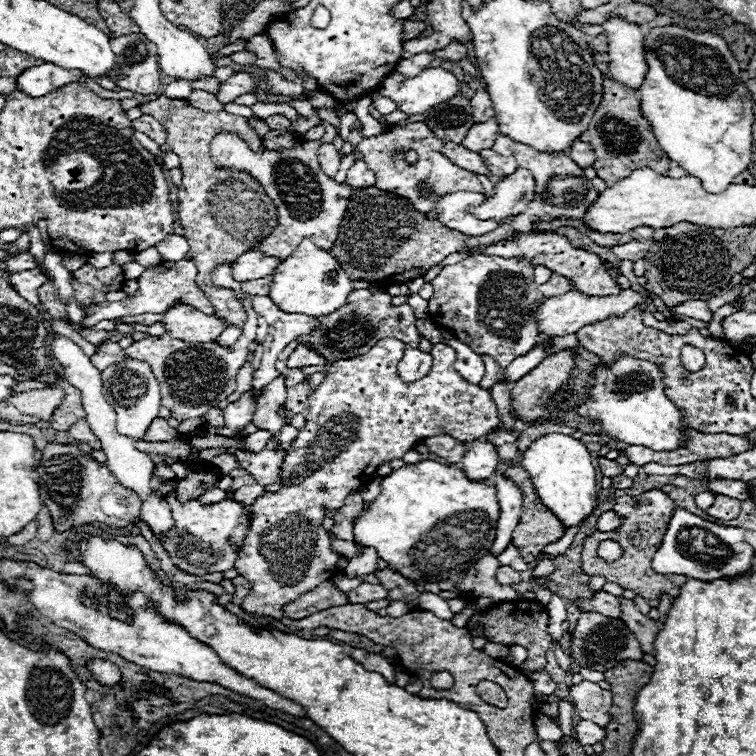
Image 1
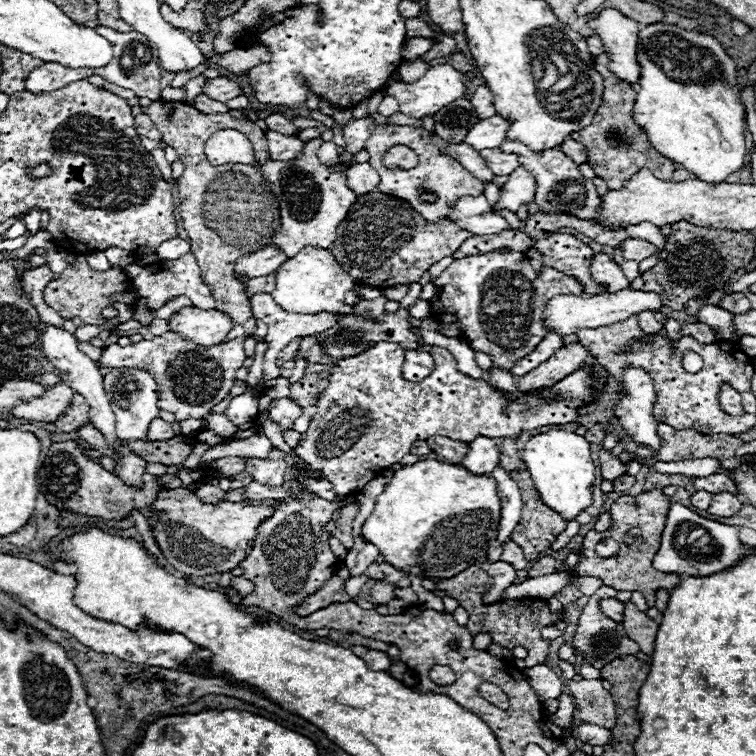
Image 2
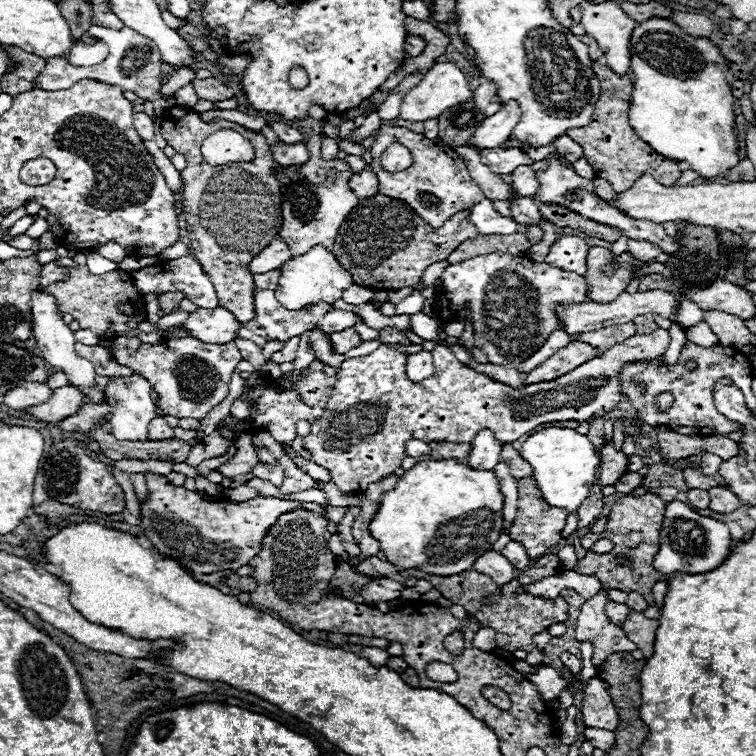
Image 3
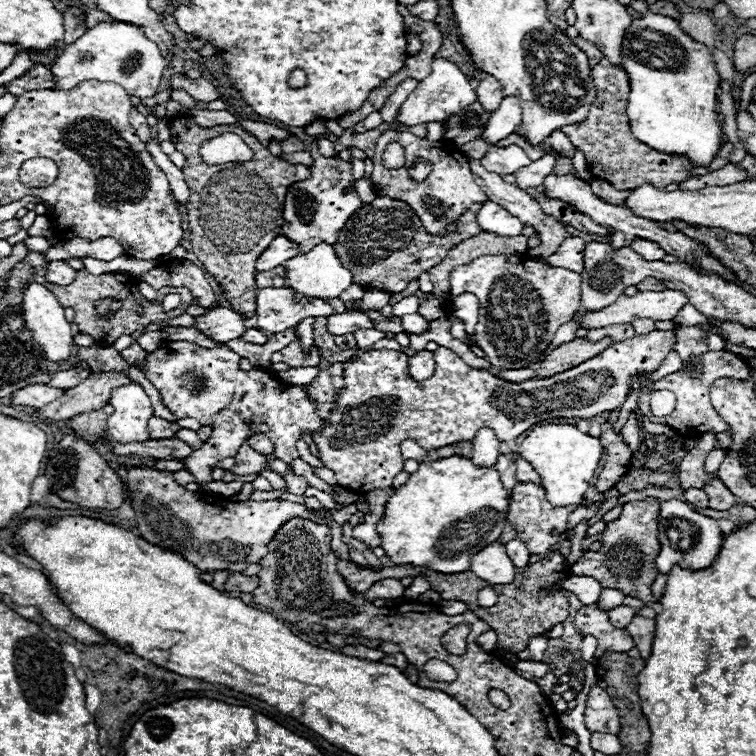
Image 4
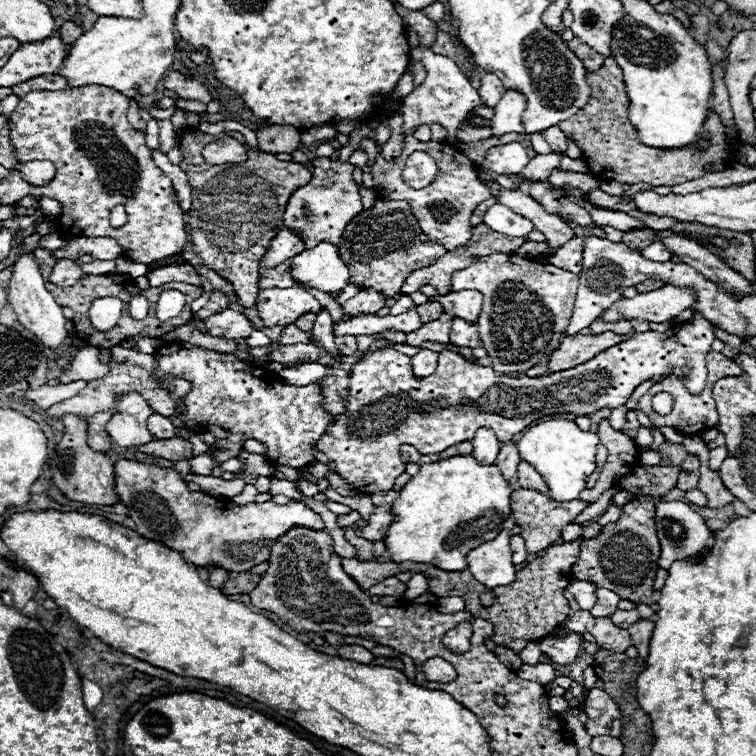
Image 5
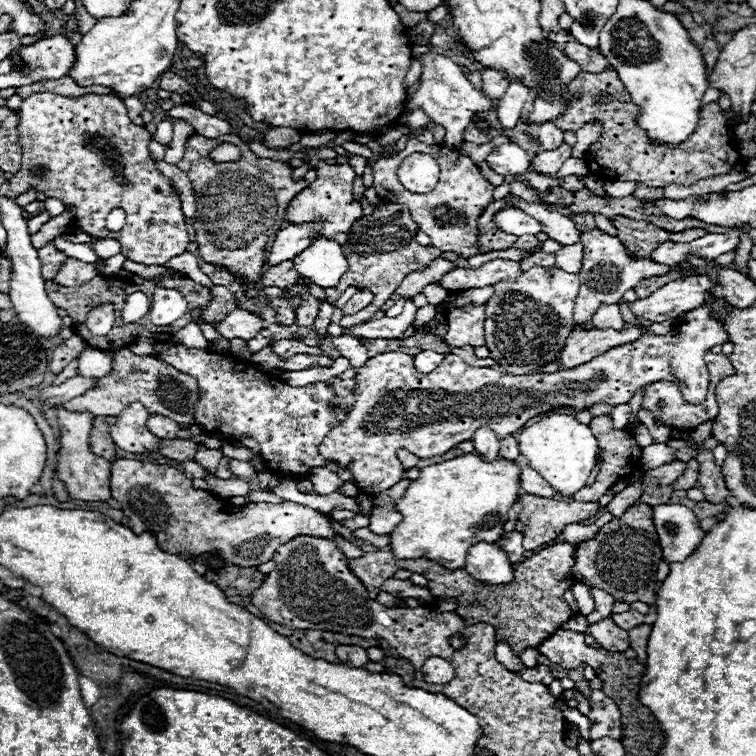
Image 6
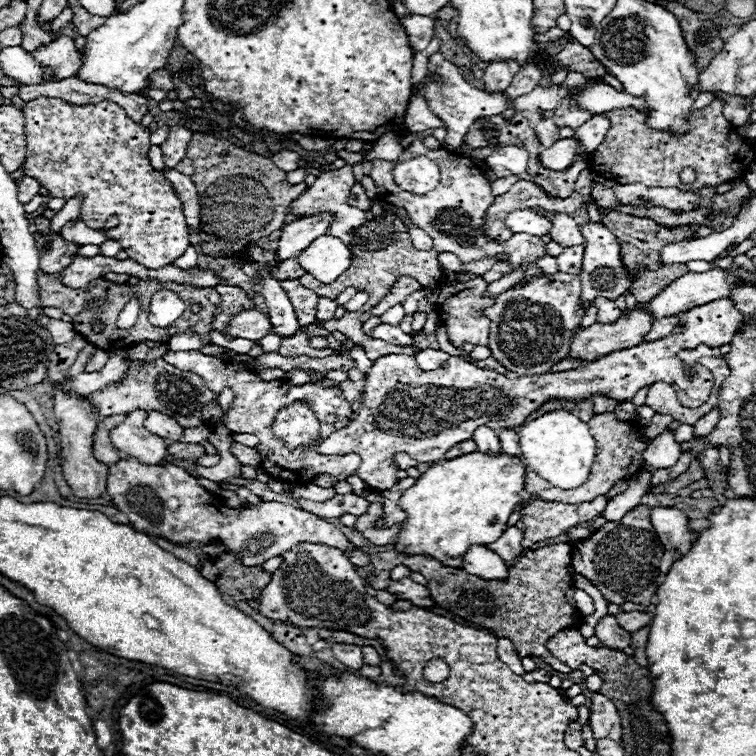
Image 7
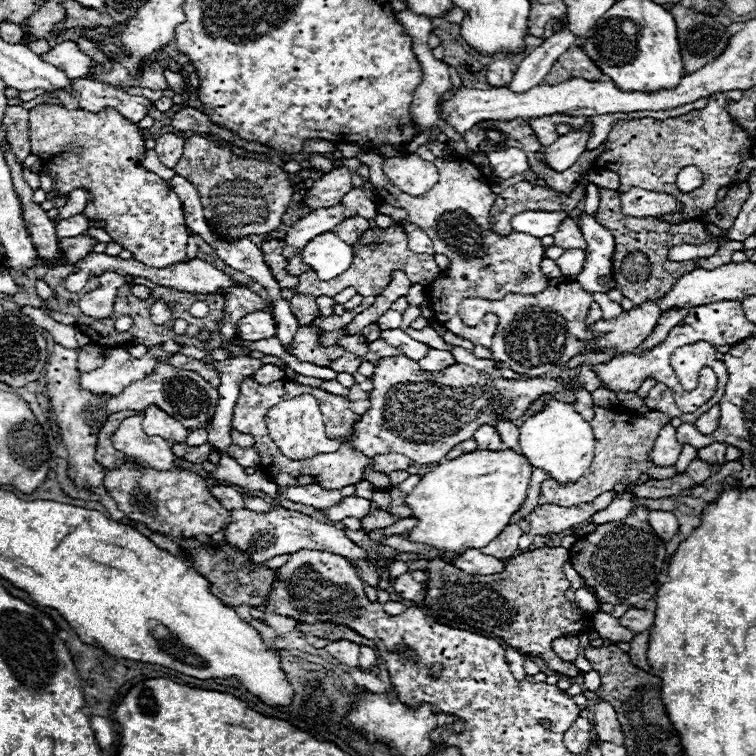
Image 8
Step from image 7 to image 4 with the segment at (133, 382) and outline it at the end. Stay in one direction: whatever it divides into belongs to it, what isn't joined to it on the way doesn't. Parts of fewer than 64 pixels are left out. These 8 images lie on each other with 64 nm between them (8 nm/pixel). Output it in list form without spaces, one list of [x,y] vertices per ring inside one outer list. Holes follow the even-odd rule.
[[[132,342],[132,346],[130,346],[130,348],[126,348],[126,350],[122,350],[122,352],[120,352],[120,356],[122,356],[130,366],[134,366],[134,362],[136,362],[136,360],[144,360],[144,350],[140,348],[140,344],[138,344],[138,342]],[[116,372],[94,374],[88,380],[80,382],[78,386],[66,390],[60,398],[50,402],[48,406],[40,408],[38,414],[42,418],[56,422],[56,420],[68,420],[72,416],[90,410],[98,410],[100,406],[108,404],[112,388],[124,386],[124,382],[130,382],[130,378],[126,378],[124,374],[116,374]]]

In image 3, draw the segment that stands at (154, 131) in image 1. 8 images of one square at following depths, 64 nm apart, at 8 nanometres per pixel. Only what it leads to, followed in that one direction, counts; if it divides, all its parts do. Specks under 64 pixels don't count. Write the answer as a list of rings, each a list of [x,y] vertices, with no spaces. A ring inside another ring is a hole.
[[[144,112],[135,113],[133,116],[133,128],[140,134],[140,138],[154,138],[154,122]]]

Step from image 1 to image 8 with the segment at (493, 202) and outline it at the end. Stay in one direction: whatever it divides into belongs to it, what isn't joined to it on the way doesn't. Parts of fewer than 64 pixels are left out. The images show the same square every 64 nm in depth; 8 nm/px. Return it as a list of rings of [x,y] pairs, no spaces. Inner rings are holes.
[[[586,124],[566,136],[560,136],[552,146],[546,146],[544,150],[546,164],[556,172],[564,172],[572,164],[576,164],[576,158],[586,150],[588,130],[590,126]]]

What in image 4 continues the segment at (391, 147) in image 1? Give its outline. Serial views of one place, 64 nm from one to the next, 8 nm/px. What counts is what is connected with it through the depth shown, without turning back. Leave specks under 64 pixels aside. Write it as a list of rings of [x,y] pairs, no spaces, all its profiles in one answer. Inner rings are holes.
[[[384,130],[376,142],[376,150],[374,150],[374,172],[372,172],[372,180],[376,182],[376,192],[384,194],[388,198],[396,198],[396,200],[404,200],[406,204],[410,204],[410,208],[416,212],[416,216],[422,220],[424,228],[430,234],[442,234],[448,222],[454,222],[460,214],[464,214],[472,204],[486,200],[486,194],[480,190],[480,186],[474,182],[474,176],[468,168],[468,160],[466,156],[458,150],[452,148],[452,154],[446,152],[440,144],[430,142],[426,138],[418,138],[414,134],[410,134],[408,130]],[[390,142],[400,142],[406,148],[406,166],[398,168],[398,170],[386,170],[380,162],[382,150],[384,146],[388,146]],[[416,160],[428,160],[432,164],[432,172],[428,174],[428,178],[424,182],[412,182],[408,170],[416,164]]]

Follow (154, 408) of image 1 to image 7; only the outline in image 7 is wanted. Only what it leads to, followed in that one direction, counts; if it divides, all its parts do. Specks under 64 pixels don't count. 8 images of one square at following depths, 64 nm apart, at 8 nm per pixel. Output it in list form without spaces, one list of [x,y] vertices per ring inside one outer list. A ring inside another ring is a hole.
[[[136,409],[129,413],[122,424],[118,424],[112,432],[112,444],[130,454],[132,458],[144,462],[144,464],[160,464],[162,460],[166,460],[168,452],[166,452],[166,442],[164,438],[148,432],[144,428],[144,420],[147,412]]]

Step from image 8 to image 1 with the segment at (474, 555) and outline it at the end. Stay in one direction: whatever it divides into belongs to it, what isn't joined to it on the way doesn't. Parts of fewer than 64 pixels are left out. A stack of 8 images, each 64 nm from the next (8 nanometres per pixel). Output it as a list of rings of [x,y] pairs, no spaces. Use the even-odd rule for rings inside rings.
[[[500,566],[498,574],[496,574],[496,580],[504,582],[504,584],[518,584],[518,582],[522,582],[522,576],[520,576],[520,572],[512,570],[510,566]]]

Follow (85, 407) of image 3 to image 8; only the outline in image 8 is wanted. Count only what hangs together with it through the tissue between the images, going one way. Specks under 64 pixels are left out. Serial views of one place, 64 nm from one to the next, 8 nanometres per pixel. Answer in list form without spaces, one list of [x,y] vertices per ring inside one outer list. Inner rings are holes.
[[[124,410],[124,412],[116,412],[116,414],[110,414],[104,422],[104,426],[100,428],[98,432],[98,444],[96,444],[96,460],[106,468],[106,470],[114,470],[116,466],[124,464],[126,458],[122,454],[122,460],[118,458],[118,450],[112,446],[112,434],[116,432],[116,426],[120,426],[120,422],[128,416],[132,416],[134,412],[130,410]]]

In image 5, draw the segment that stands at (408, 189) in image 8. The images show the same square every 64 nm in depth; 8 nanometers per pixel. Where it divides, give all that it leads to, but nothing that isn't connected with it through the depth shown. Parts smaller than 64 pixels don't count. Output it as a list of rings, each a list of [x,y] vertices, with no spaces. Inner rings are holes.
[[[414,152],[406,160],[406,168],[404,168],[404,180],[412,186],[412,188],[424,188],[428,186],[428,182],[432,182],[432,178],[436,176],[436,162],[425,152]]]

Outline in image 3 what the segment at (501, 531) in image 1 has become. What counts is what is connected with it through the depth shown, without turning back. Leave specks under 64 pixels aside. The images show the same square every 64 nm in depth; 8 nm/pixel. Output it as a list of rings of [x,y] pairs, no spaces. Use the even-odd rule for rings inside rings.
[[[498,462],[494,466],[494,474],[500,482],[500,490],[504,494],[504,532],[510,530],[514,518],[516,518],[516,508],[518,508],[518,486],[516,486],[516,478],[512,478],[508,464],[506,462]]]

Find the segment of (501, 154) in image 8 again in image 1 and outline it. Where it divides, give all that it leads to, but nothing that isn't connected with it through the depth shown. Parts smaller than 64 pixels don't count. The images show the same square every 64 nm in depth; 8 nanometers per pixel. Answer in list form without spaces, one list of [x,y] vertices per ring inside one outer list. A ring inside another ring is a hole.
[[[480,150],[478,154],[484,158],[490,174],[494,174],[494,176],[504,178],[504,176],[516,172],[516,168],[518,168],[518,164],[516,164],[514,158],[504,158],[504,156],[496,154],[494,150]]]

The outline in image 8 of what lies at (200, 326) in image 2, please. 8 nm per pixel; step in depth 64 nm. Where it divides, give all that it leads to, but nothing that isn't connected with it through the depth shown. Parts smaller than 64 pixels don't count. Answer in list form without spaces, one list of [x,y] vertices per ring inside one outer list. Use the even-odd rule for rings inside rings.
[[[258,310],[258,312],[250,312],[250,314],[242,316],[236,326],[236,336],[242,340],[248,340],[248,342],[276,336],[276,324],[274,324],[272,314]]]

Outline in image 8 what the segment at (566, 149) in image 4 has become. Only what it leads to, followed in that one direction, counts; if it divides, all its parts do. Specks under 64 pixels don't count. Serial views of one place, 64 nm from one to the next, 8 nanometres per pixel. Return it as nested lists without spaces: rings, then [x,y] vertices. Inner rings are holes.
[[[534,118],[530,120],[532,130],[536,130],[536,136],[540,138],[542,146],[550,146],[552,142],[556,142],[558,132],[556,132],[556,124],[552,122],[552,118]]]

